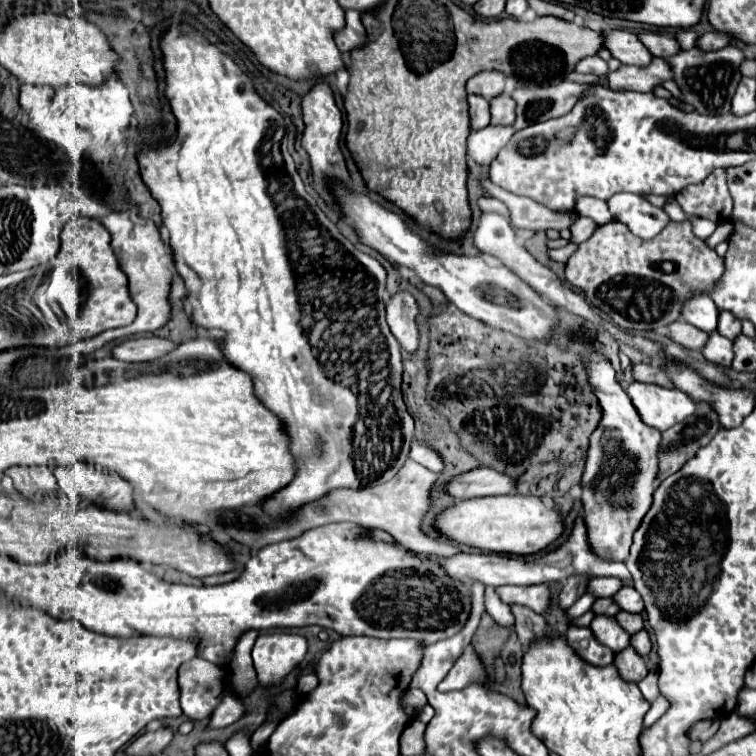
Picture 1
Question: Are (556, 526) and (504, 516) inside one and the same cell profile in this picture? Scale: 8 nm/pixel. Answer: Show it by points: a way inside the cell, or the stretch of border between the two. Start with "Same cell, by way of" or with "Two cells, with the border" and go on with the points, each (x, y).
Same cell, by way of (529, 518)

